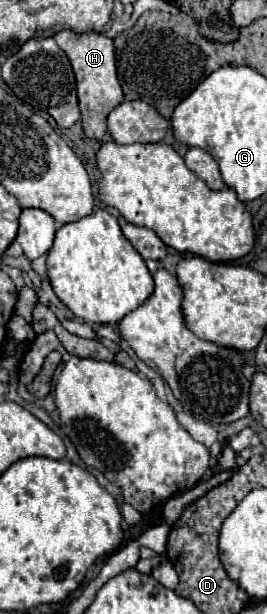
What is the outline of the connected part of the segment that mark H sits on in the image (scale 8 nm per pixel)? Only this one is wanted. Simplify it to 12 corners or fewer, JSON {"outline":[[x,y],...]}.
{"outline":[[105,33],[55,35],[67,53],[83,131],[101,141],[123,101]]}

